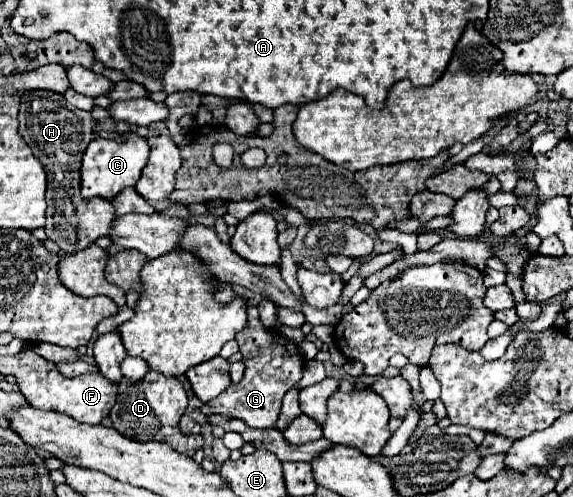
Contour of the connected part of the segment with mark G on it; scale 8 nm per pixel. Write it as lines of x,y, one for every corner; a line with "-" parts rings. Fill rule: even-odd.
249,307
247,315
249,315
249,321
245,331
239,331
235,337
235,341
239,343
239,351
243,353
245,375
241,383
231,383
229,389
225,389
221,395
205,403
203,413
205,415
219,413
219,415
241,419
255,429
269,429
269,427
275,427
283,395
293,385
297,385
299,379
303,377
305,359
301,357
299,347
293,341
289,341
283,333
269,331
259,323
257,307

